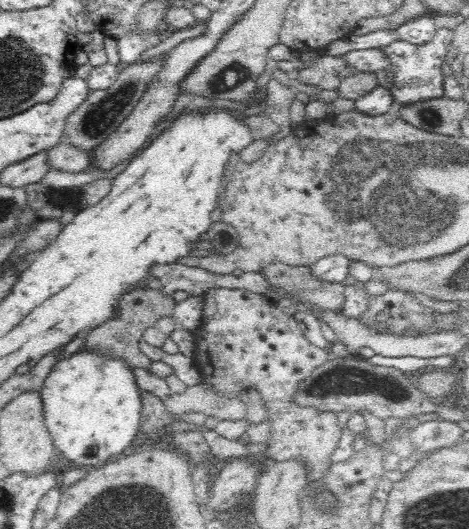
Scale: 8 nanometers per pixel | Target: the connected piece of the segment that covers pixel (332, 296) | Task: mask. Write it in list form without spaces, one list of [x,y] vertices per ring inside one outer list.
[[[279,262],[266,265],[261,272],[281,291],[298,296],[322,309],[341,312],[345,303],[344,287],[339,283],[314,279],[307,266],[290,267]]]

